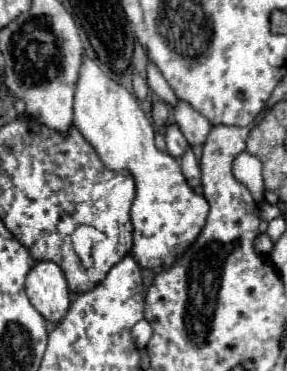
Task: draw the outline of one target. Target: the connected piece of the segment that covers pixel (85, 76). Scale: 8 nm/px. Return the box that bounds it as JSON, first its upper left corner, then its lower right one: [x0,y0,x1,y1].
[72,56,208,270]

